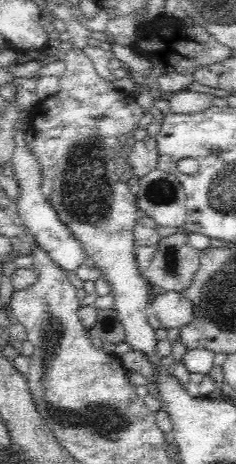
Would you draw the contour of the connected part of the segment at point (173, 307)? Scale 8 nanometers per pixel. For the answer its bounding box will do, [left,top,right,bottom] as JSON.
[148,291,194,332]

